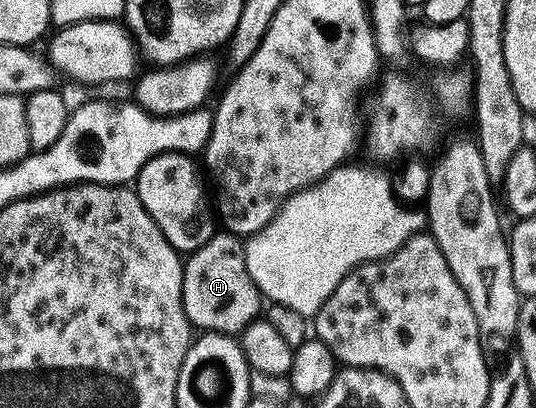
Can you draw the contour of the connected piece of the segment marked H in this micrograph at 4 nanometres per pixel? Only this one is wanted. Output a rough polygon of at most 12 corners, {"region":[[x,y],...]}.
{"region":[[241,237],[185,265],[191,327],[236,338],[261,317]]}

